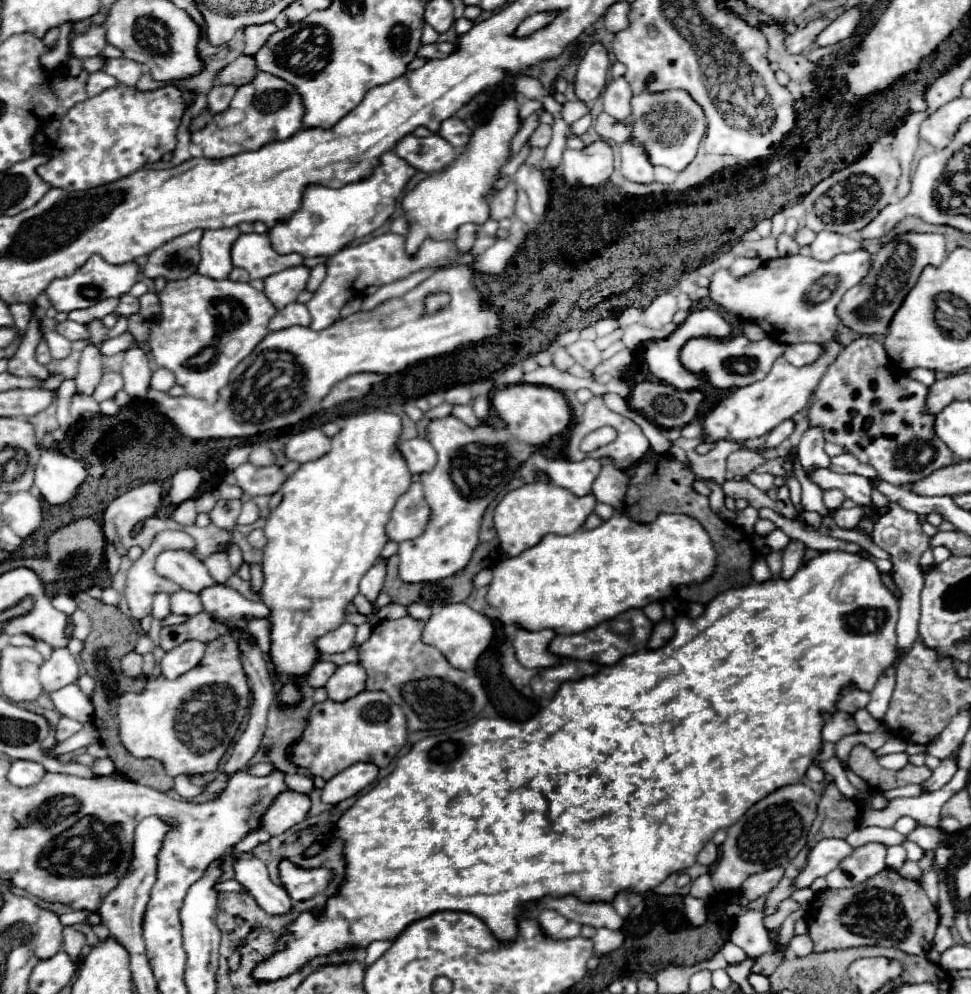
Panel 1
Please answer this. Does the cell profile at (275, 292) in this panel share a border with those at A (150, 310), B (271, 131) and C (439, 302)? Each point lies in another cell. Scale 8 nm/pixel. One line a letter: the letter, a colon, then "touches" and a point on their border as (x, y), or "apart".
A: apart
B: apart
C: apart

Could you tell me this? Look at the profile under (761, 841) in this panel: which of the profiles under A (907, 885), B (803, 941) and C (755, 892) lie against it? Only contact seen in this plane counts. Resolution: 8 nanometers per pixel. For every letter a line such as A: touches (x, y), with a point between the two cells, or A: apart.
A: apart
B: apart
C: touches (759, 872)

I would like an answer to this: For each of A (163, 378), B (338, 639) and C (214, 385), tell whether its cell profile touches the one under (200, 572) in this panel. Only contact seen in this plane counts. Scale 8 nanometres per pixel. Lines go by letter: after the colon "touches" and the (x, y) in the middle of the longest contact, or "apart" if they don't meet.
A: apart
B: apart
C: apart

